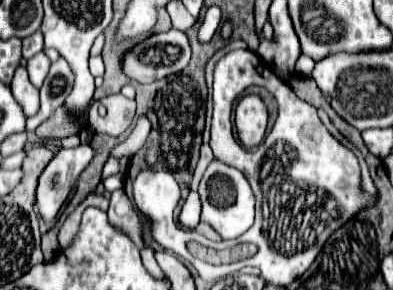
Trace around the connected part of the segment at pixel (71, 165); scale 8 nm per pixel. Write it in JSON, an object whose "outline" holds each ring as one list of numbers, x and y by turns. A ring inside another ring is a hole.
{"outline":[[88,144,60,148,42,170,36,186,36,208,42,222,54,222,68,199,80,172,90,164,94,152]]}

